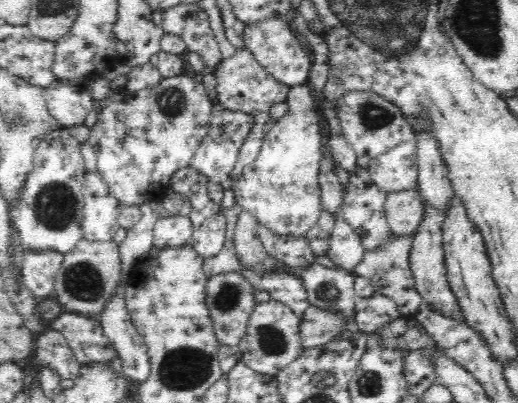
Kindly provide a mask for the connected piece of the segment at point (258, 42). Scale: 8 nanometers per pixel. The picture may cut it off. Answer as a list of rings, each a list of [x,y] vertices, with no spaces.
[[[273,18],[257,22],[256,24],[246,25],[244,42],[256,61],[274,79],[290,87],[309,84],[313,58],[307,49],[301,45],[301,40],[297,39],[295,29],[288,21]]]

